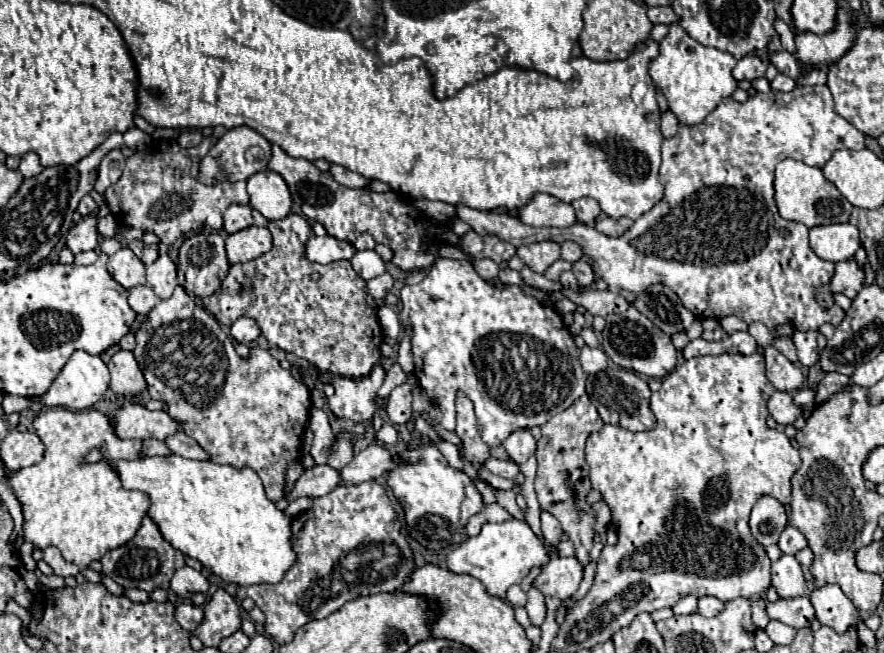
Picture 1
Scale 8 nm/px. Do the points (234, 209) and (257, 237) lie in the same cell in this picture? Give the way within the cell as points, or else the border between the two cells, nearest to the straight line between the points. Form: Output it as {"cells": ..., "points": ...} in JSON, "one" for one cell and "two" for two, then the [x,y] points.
{"cells":"two","points":[[223,233],[233,234],[233,232],[239,232],[239,230],[244,230],[245,228],[249,228],[249,226],[254,225]]}

